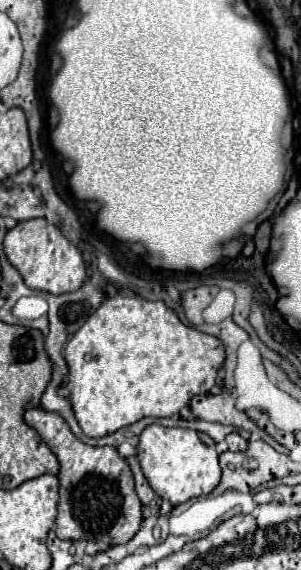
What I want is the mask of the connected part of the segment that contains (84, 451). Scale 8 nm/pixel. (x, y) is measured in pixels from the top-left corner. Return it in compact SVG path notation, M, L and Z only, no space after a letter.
M28 409L24 421L36 429L60 463L60 499L54 533L70 541L96 541L106 545L128 543L142 523L142 503L134 491L134 479L128 463L114 447L90 447L76 439L66 421L44 409Z

